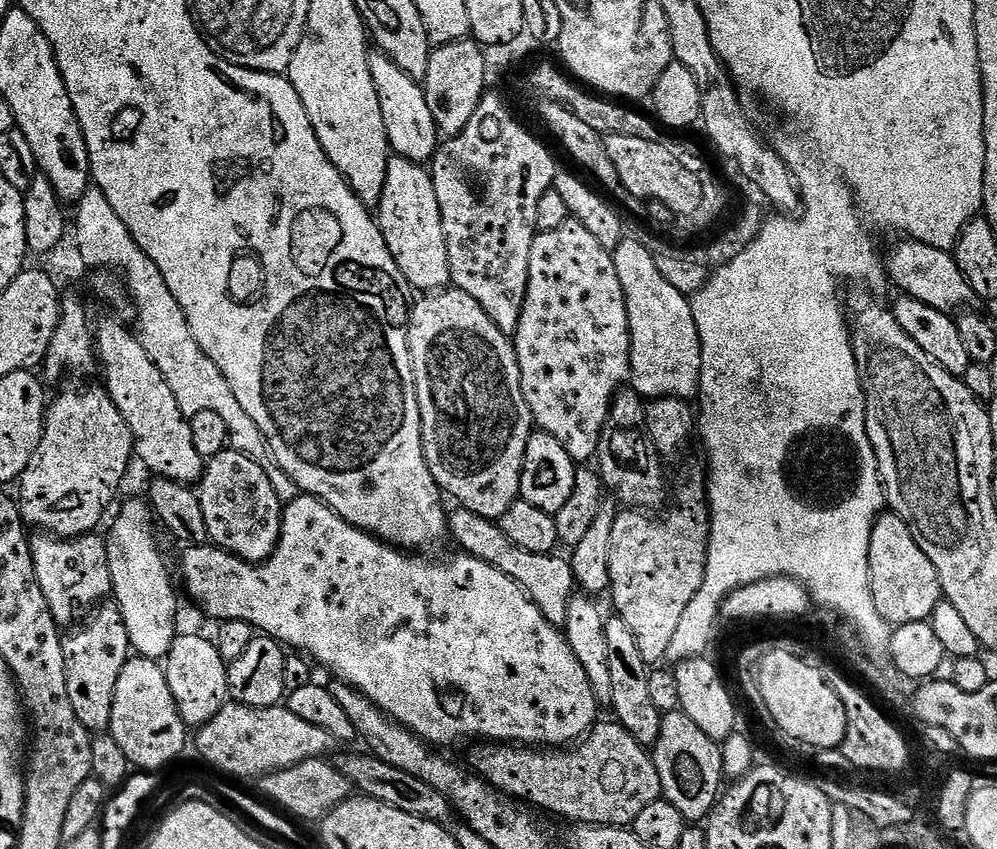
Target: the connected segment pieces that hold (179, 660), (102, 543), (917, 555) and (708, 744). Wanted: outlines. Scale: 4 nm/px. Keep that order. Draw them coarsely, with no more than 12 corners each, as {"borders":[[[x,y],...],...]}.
{"borders":[[[177,635],[162,667],[185,725],[229,703],[215,639]],[[103,535],[30,543],[57,624],[109,599]],[[891,510],[870,534],[868,577],[893,626],[931,621],[938,570]],[[684,712],[651,749],[663,799],[707,821],[722,795],[717,741]]]}

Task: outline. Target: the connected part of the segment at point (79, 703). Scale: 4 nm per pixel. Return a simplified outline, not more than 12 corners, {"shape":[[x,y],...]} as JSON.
{"shape":[[115,603],[63,637],[78,722],[112,727],[132,643]]}

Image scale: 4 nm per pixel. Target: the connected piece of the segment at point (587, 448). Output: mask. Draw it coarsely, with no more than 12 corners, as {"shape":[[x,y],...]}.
{"shape":[[582,222],[537,231],[514,337],[533,425],[591,461],[632,375]]}

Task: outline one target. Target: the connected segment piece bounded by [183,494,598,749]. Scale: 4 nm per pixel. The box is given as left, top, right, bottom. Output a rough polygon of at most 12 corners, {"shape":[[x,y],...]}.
{"shape":[[316,496],[250,564],[183,551],[250,622],[444,749],[568,746],[598,701],[514,578]]}

